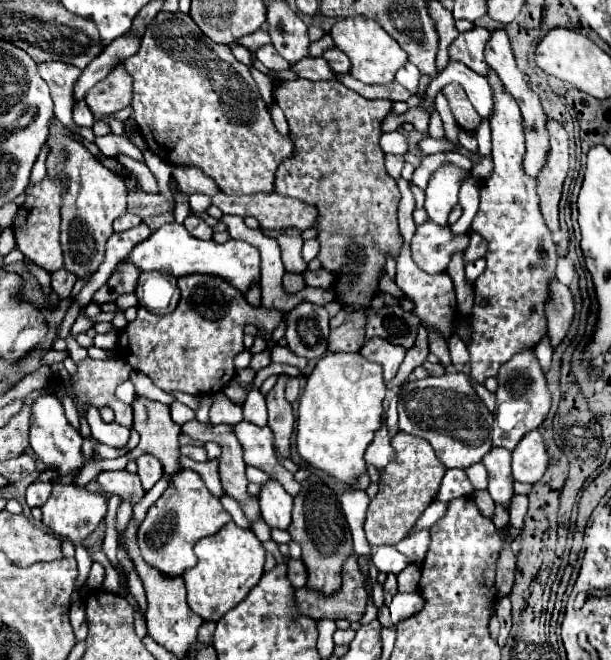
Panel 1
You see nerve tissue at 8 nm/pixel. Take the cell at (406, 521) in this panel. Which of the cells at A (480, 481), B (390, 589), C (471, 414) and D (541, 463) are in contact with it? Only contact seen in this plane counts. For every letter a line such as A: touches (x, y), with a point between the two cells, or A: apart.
A: apart
B: apart
C: touches (429, 443)
D: apart

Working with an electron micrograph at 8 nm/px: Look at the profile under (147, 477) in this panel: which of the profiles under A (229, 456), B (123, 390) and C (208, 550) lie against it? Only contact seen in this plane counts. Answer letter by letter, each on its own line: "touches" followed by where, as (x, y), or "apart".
A: apart
B: apart
C: apart

